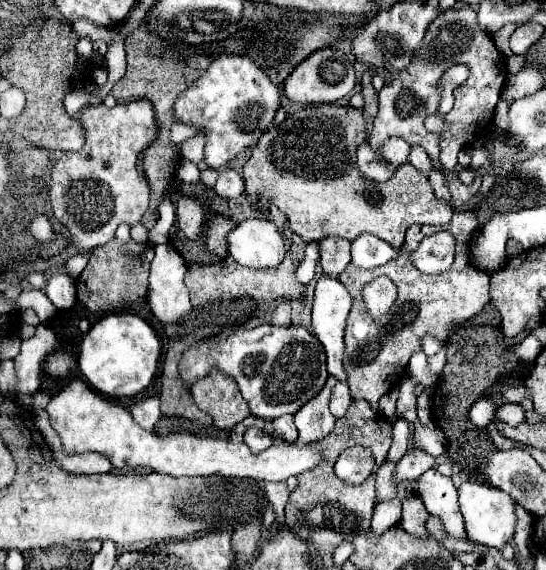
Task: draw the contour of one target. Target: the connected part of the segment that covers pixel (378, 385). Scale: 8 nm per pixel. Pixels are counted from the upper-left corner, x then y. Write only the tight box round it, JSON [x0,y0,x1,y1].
[339,211,489,409]

